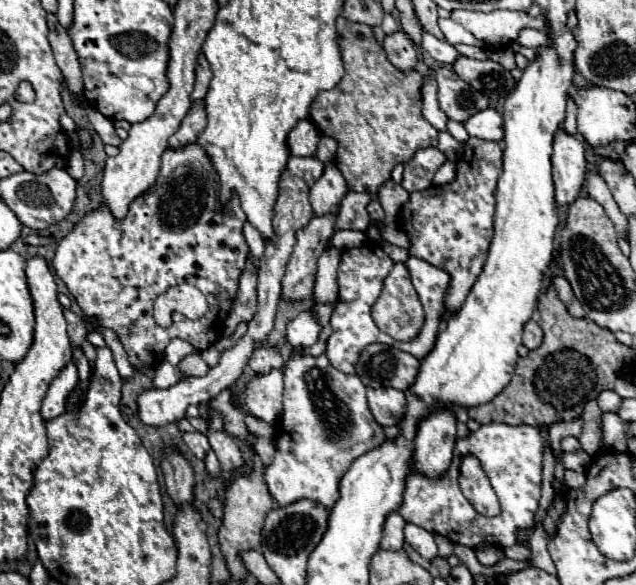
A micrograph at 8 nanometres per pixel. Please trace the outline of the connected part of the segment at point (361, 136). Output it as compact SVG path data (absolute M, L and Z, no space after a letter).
M340 17L338 43L346 69L346 79L332 91L320 91L312 103L310 119L324 133L334 137L340 147L336 167L354 191L376 193L398 163L408 163L418 149L436 147L438 131L422 117L420 75L396 69L376 43L372 29Z

